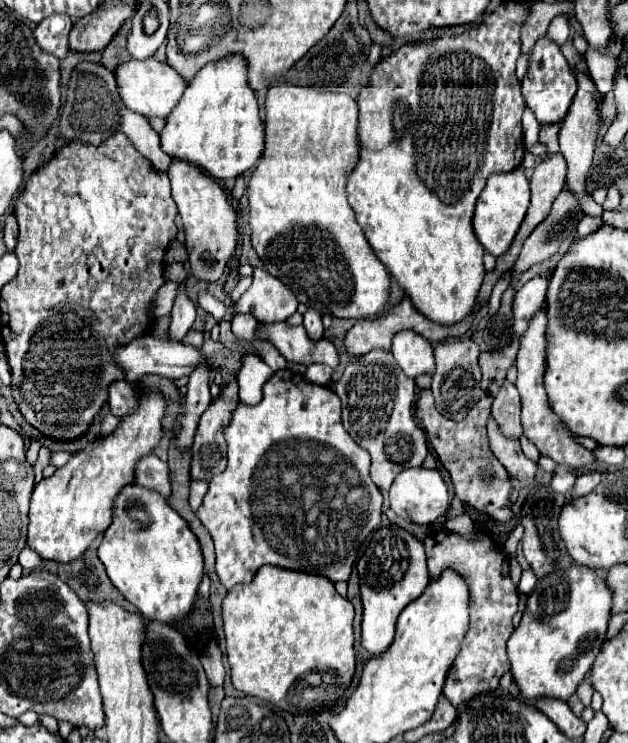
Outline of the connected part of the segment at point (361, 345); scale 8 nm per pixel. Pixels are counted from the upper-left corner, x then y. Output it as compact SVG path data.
M404 298L404 300L402 300L398 306L394 306L390 312L382 314L380 320L358 320L358 322L346 332L346 336L344 336L344 346L346 346L346 354L352 356L352 358L364 356L366 352L370 352L370 350L374 350L374 348L380 348L380 350L390 352L390 348L392 348L392 338L394 338L394 334L396 334L398 330L414 330L414 332L418 332L420 336L424 336L424 338L428 338L430 342L434 342L434 340L444 340L444 338L448 338L448 336L462 336L462 334L470 328L470 322L472 322L472 316L468 316L466 320L462 320L462 324L456 324L454 328L442 328L440 324L434 324L434 322L426 320L426 318L412 306L412 302L410 302L408 298Z

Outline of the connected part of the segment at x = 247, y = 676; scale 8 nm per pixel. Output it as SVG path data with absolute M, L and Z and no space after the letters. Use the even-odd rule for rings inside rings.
M262 566L250 584L232 588L222 602L226 654L236 690L270 702L294 716L320 714L332 710L346 694L354 672L354 606L342 598L334 584L322 576L284 570L278 566Z

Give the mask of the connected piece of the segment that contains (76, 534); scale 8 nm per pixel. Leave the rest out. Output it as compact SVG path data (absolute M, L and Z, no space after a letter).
M148 388L138 390L136 410L122 416L112 434L88 442L84 450L76 452L50 478L36 484L30 500L28 524L28 546L32 550L36 550L44 560L70 562L76 560L92 544L92 540L110 526L116 496L122 488L134 484L138 460L152 454L164 436L164 412L166 398L162 392L152 392Z

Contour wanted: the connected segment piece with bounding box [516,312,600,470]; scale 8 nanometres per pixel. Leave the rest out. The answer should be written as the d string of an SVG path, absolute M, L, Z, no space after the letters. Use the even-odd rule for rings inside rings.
M538 312L538 316L534 316L534 320L530 322L528 332L520 336L520 352L518 352L518 360L516 360L516 368L518 368L516 388L518 388L520 398L522 398L522 426L524 426L524 434L526 434L526 438L530 442L536 444L536 448L540 450L542 456L552 458L560 466L566 466L570 470L596 468L600 464L598 456L592 450L584 448L580 442L574 440L574 432L562 422L560 416L556 416L556 412L548 404L548 396L546 396L544 386L542 386L542 376L544 376L544 370L546 370L546 366L544 366L544 362L546 362L544 330L546 330L546 314Z

